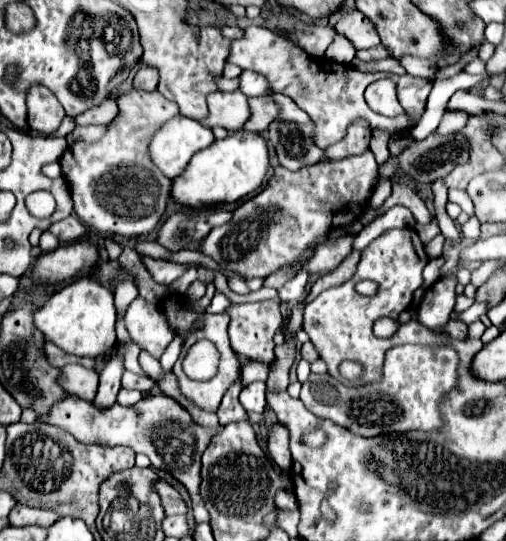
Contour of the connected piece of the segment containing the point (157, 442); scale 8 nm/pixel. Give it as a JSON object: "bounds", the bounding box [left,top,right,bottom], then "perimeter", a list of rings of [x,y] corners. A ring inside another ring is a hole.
{"bounds":[45,395,215,523],"perimeter":[[[149,395],[135,403],[133,407],[113,405],[111,409],[95,409],[91,401],[83,401],[79,397],[67,397],[61,403],[57,403],[45,423],[51,423],[55,427],[61,427],[63,431],[71,433],[77,441],[93,445],[125,445],[131,447],[135,453],[143,453],[151,459],[151,465],[157,469],[169,471],[177,481],[181,481],[193,499],[193,517],[197,523],[209,523],[209,513],[203,507],[203,501],[199,497],[199,483],[201,483],[201,455],[209,441],[215,435],[215,429],[203,429],[199,427],[193,417],[171,397],[167,395]]]}

